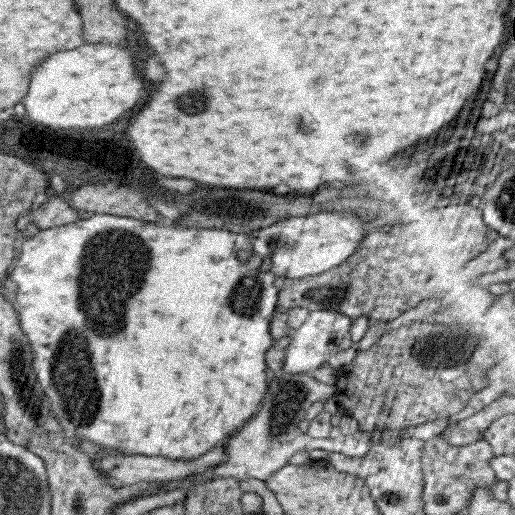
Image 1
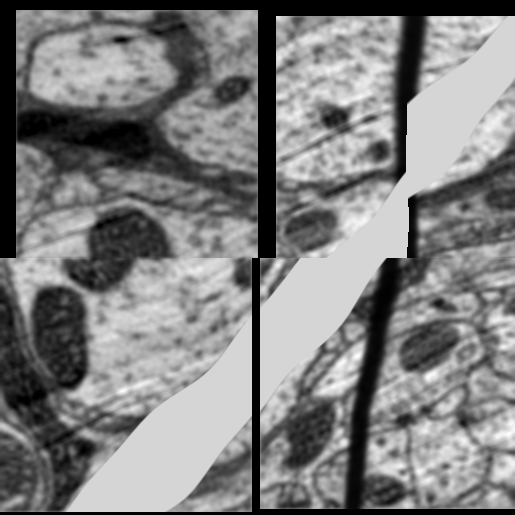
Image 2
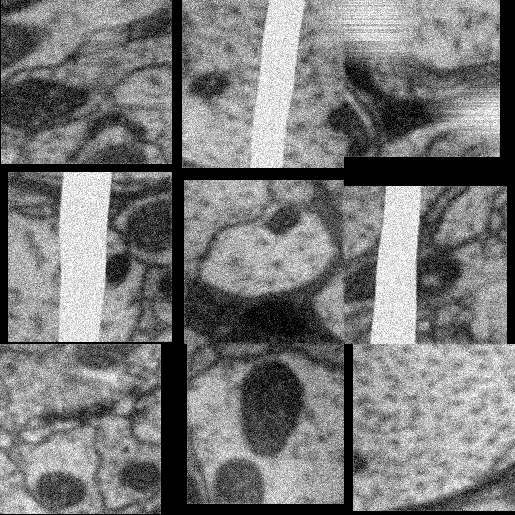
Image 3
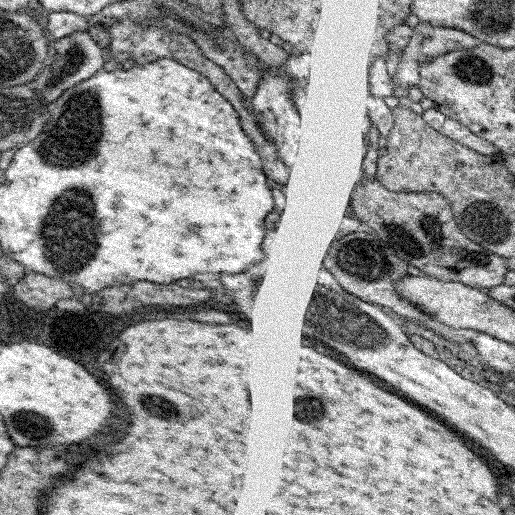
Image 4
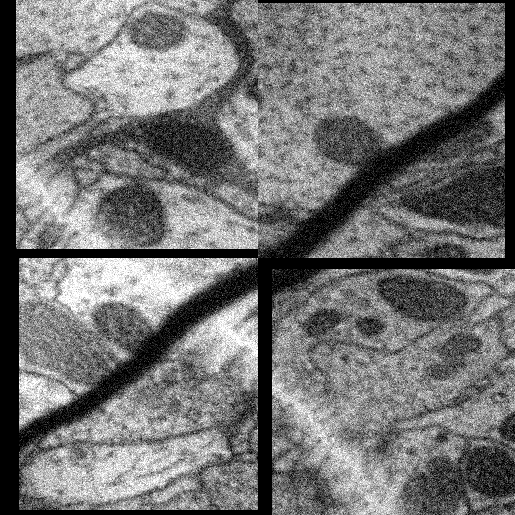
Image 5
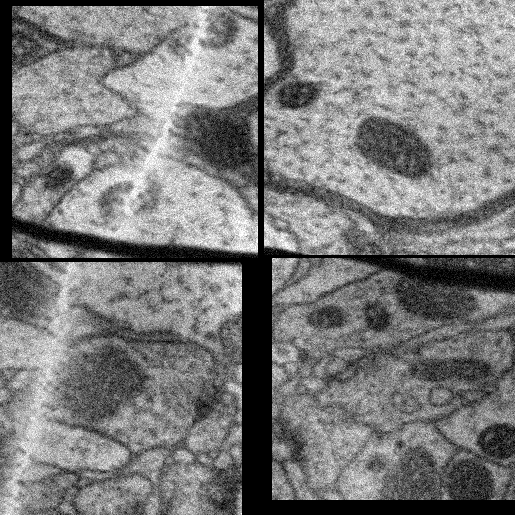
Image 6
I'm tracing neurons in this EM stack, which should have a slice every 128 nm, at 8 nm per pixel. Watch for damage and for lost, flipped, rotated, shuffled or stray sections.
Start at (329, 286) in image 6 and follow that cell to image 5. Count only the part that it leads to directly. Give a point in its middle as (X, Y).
(347, 234)

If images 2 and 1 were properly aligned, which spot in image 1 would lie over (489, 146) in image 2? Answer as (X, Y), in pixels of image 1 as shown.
(458, 106)

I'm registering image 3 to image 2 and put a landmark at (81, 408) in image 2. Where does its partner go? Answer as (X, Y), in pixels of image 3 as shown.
(399, 68)

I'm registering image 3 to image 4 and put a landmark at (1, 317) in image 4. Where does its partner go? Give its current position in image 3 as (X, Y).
(212, 313)

